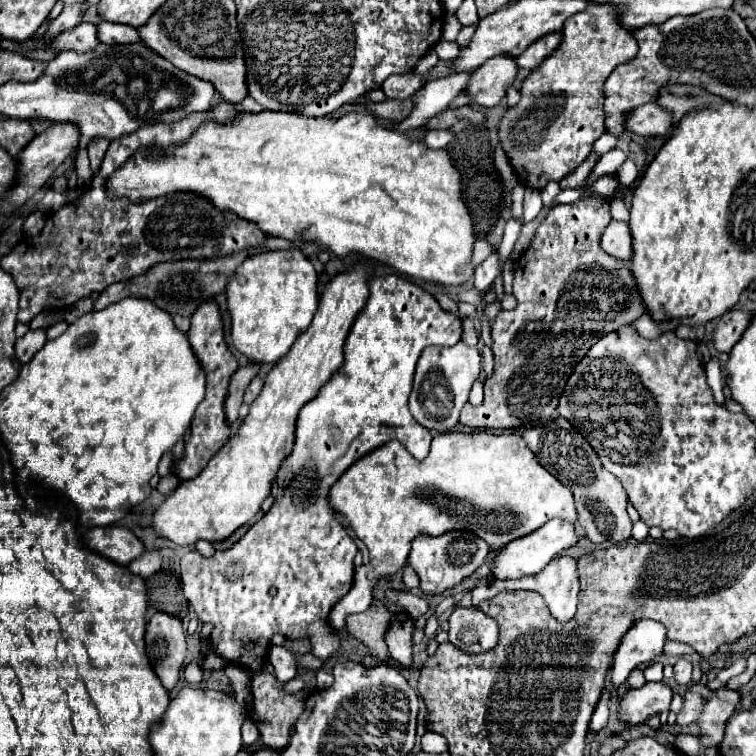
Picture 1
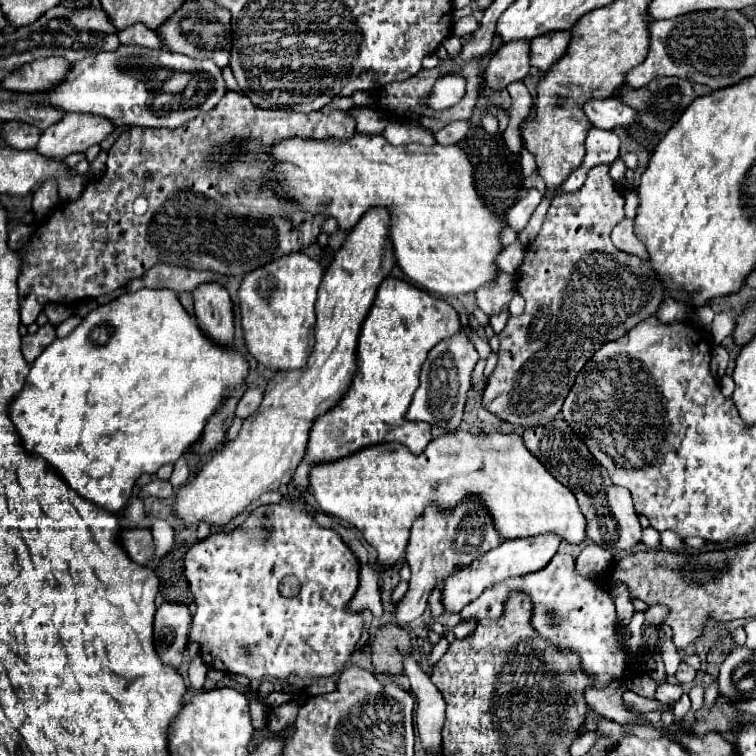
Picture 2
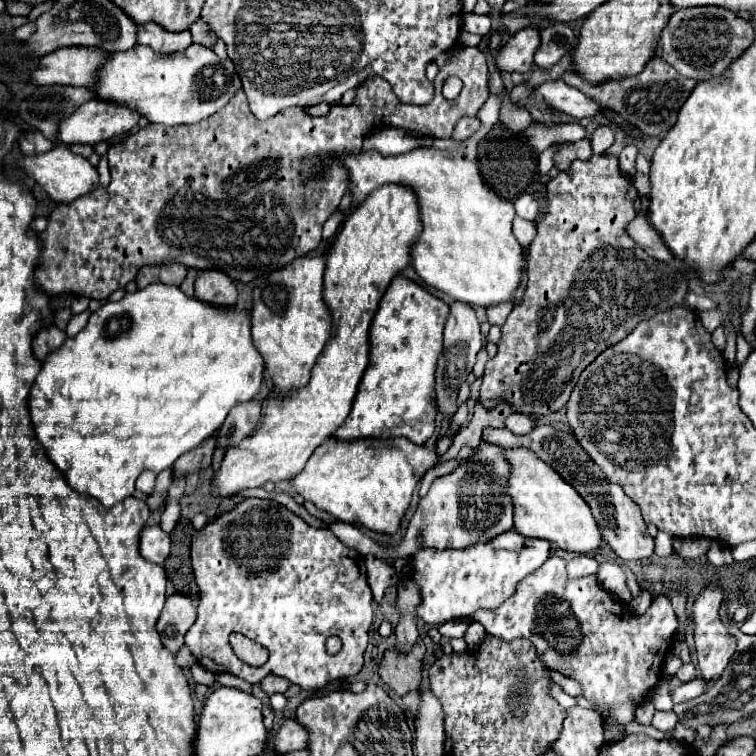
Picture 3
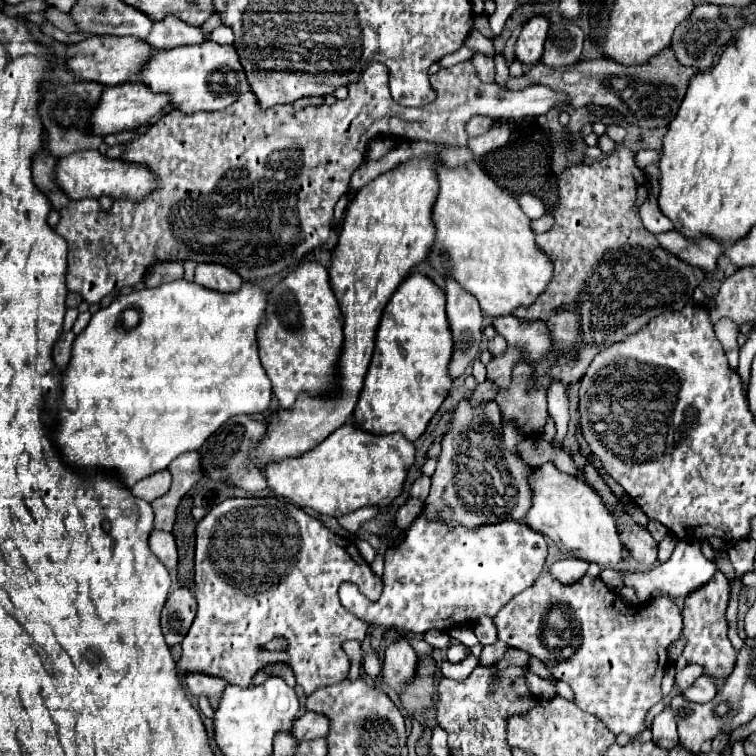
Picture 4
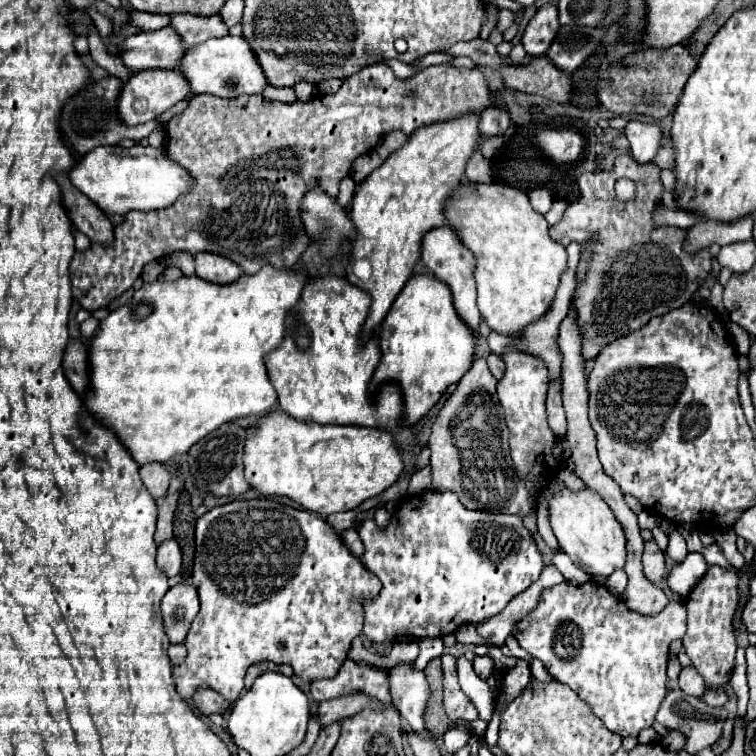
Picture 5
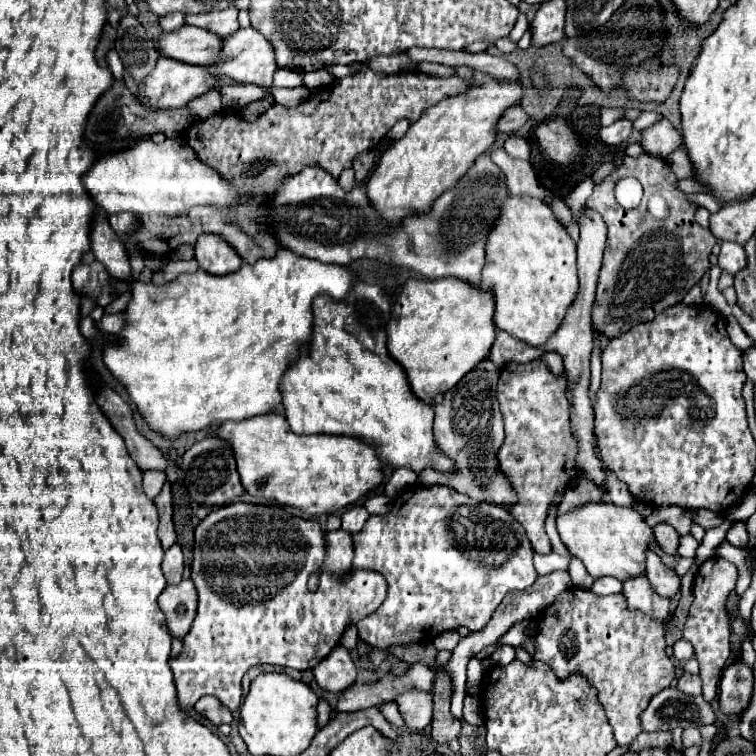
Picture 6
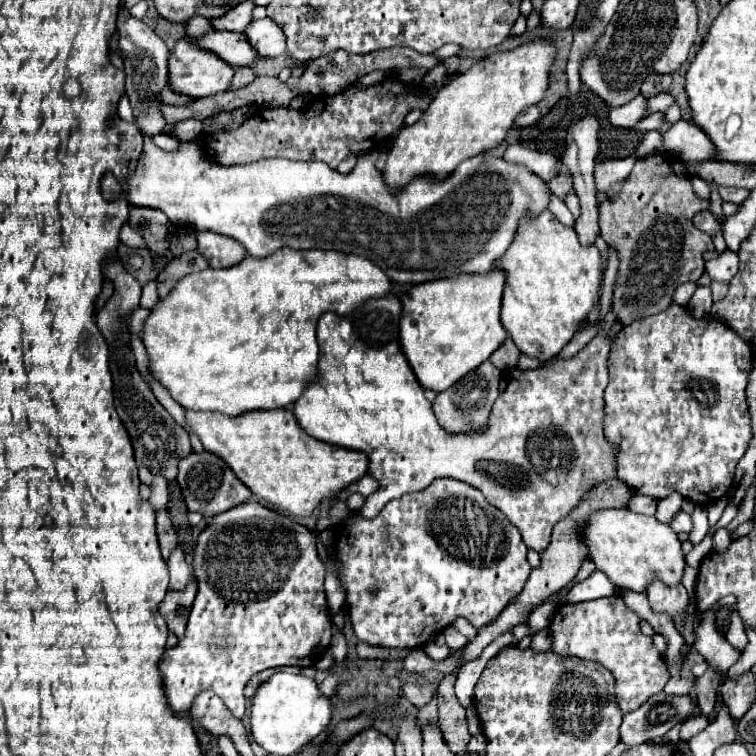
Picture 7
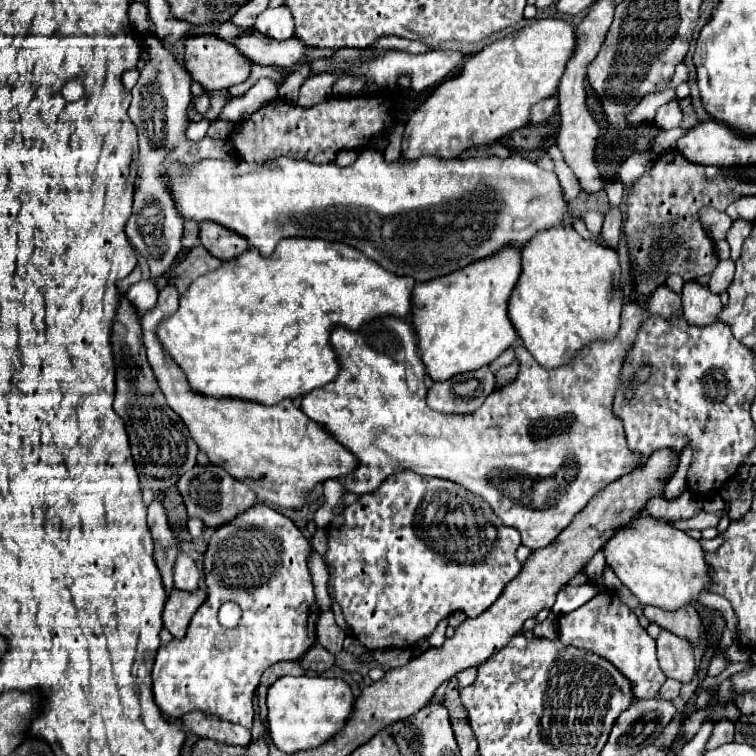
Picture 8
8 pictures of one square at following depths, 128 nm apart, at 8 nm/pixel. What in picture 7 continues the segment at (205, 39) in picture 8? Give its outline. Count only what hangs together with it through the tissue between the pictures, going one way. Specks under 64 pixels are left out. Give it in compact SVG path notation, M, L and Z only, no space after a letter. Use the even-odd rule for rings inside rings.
M192 36L180 38L174 50L170 52L170 84L172 90L178 94L188 94L192 98L214 96L218 92L226 92L232 84L232 78L234 78L234 68L224 60L218 60L218 56L214 56L212 52L198 48Z

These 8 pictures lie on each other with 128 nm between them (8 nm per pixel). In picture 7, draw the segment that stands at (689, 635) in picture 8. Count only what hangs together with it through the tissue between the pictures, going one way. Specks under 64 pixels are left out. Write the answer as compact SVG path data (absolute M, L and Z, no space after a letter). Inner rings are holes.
M654 582L648 586L648 600L650 608L660 614L668 614L672 620L682 620L686 606L688 606L688 594L682 584L678 586L666 586L662 582Z

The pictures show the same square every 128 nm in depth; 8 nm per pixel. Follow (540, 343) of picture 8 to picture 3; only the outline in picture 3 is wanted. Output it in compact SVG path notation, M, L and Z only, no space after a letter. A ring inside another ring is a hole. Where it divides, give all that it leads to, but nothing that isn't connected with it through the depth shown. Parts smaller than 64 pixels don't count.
M504 88L500 96L490 94L478 112L482 128L464 142L460 152L416 148L398 156L382 156L374 150L344 156L344 166L350 170L354 204L362 202L378 186L390 182L416 190L424 232L412 248L412 266L428 286L450 294L454 300L484 308L512 302L526 266L526 254L512 232L512 220L516 216L514 204L484 184L476 164L476 144L498 122L502 96L508 98L510 90Z

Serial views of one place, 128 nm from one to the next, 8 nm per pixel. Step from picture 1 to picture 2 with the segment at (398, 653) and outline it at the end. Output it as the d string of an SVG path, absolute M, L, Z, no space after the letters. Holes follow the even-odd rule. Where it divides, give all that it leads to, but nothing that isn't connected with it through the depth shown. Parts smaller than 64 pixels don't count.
M406 658L406 676L416 700L416 730L424 750L442 746L442 724L446 714L446 702L438 688L430 682L430 676L416 664L414 658Z

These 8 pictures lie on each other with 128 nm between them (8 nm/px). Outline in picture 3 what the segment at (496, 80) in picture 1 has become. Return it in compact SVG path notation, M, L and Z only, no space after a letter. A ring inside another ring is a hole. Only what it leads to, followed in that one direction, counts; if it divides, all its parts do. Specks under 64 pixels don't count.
M532 26L522 28L516 32L500 50L498 54L498 70L506 72L528 72L534 62L534 54L540 44L540 32Z

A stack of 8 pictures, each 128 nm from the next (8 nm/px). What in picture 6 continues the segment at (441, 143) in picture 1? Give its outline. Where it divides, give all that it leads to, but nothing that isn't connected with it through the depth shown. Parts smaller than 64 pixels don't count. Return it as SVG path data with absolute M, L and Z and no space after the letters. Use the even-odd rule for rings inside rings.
M516 106L516 108L508 108L504 112L504 116L498 122L498 132L508 132L514 134L518 128L522 128L528 122L528 114L524 108Z

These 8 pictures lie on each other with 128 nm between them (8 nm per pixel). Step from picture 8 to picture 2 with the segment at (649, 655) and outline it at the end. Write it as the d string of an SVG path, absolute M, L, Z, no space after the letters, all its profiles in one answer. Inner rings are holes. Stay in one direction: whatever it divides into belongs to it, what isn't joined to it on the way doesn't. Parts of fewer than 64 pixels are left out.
M556 554L550 564L530 576L504 580L480 598L472 600L462 608L462 620L500 620L504 616L504 600L514 592L526 592L532 600L534 612L530 624L534 630L546 638L546 642L576 652L580 658L580 668L592 680L594 688L606 688L612 682L628 682L634 674L642 670L642 656L632 654L618 634L618 616L608 592L594 580L586 580L576 574L574 558L570 554ZM662 604L650 606L646 610L646 624L650 624L656 630L662 626L662 622L666 622L666 616L670 616L670 610L666 606L662 606Z

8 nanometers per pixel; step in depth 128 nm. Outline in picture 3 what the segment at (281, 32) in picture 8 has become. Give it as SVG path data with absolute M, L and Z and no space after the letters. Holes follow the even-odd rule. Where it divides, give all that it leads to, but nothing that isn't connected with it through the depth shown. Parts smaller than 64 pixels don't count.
M192 44L168 56L146 46L136 46L128 52L114 52L104 62L94 90L102 100L136 108L150 122L166 124L166 116L174 116L174 122L196 124L222 110L228 100L242 90L242 82L230 58L222 60L212 48L202 48L202 44ZM166 78L168 88L162 88L166 86Z

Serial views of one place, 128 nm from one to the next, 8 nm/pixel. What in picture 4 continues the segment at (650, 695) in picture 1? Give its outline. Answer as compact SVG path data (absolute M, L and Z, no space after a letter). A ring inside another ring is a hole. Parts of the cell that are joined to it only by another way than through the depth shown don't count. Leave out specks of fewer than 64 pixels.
M702 674L686 692L684 692L684 698L688 698L688 700L692 700L692 702L710 702L710 700L714 700L714 696L716 696L716 686L714 686L714 682L712 682L712 678L710 676L706 676L706 674Z

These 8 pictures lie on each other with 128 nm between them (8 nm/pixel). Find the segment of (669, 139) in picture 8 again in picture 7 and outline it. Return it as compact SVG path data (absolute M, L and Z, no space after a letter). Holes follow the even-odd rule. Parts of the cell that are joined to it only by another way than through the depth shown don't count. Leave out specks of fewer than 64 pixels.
M656 130L654 132L648 132L644 136L642 144L636 150L636 156L644 158L644 156L654 154L654 152L664 152L664 148L662 148L662 132L656 132Z

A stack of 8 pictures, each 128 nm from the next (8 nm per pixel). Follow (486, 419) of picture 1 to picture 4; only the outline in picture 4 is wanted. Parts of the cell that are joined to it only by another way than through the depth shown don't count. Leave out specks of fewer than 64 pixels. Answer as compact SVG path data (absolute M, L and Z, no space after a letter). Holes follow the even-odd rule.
M618 148L610 156L596 160L594 164L578 164L564 170L558 180L560 200L554 208L554 226L536 236L538 248L542 248L554 260L554 278L546 292L530 308L518 308L514 316L522 320L544 320L554 338L552 356L542 362L526 360L534 366L538 382L548 388L552 378L572 384L584 376L596 354L610 348L612 344L636 334L654 316L680 310L692 300L694 288L706 278L704 270L690 268L686 262L662 252L654 234L644 234L640 220L640 206L648 198L646 176L634 162L634 152L628 148ZM508 346L506 354L500 358L492 358L492 362L488 364L488 378L494 380L498 384L498 390L504 390L510 384L510 374L512 374L512 366L520 360L526 360L516 348Z

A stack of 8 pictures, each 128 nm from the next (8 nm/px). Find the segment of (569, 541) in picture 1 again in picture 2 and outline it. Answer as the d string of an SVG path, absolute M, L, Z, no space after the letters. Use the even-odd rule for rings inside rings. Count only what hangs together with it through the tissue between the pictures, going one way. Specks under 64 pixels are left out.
M542 534L542 536L534 536L534 538L522 538L522 540L504 540L498 548L482 554L478 560L472 560L468 566L456 568L448 576L448 580L442 580L444 614L458 614L470 600L476 600L480 596L480 592L484 592L486 588L490 588L506 578L524 576L524 574L542 570L556 554L560 540L562 538L556 534Z

